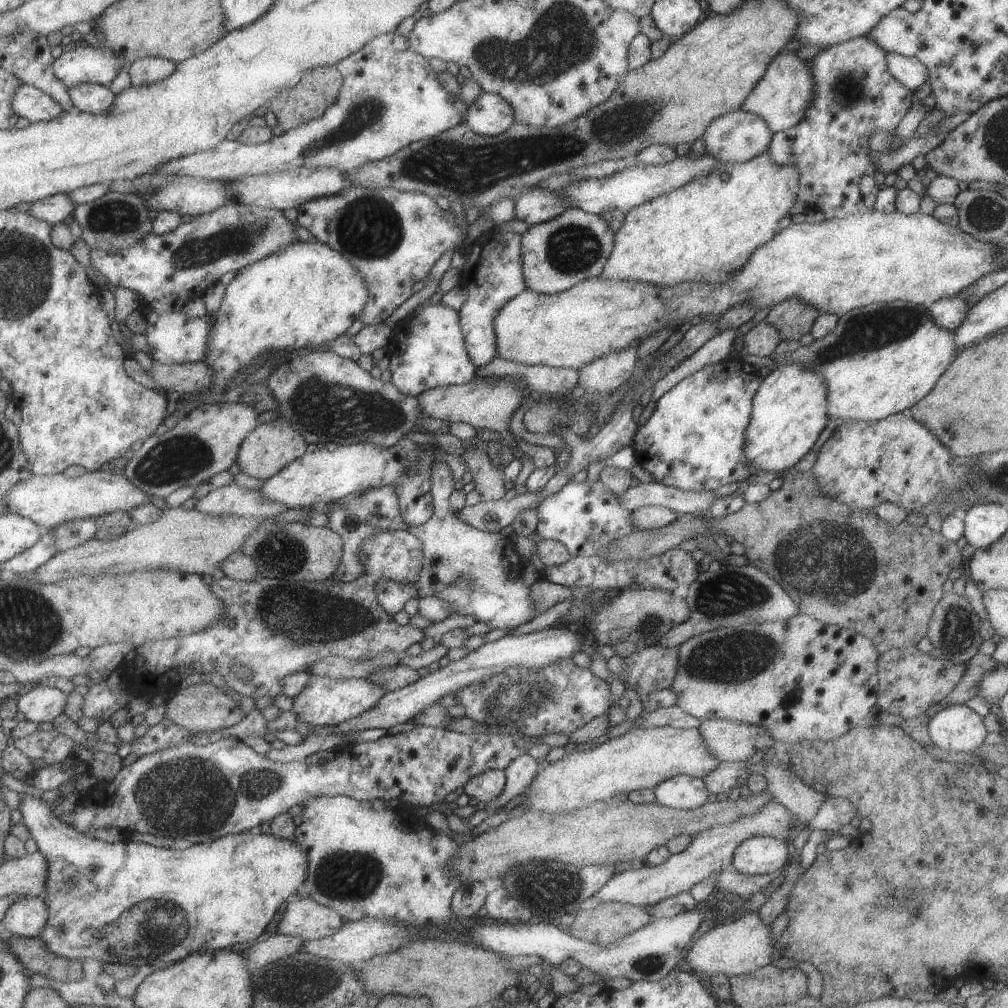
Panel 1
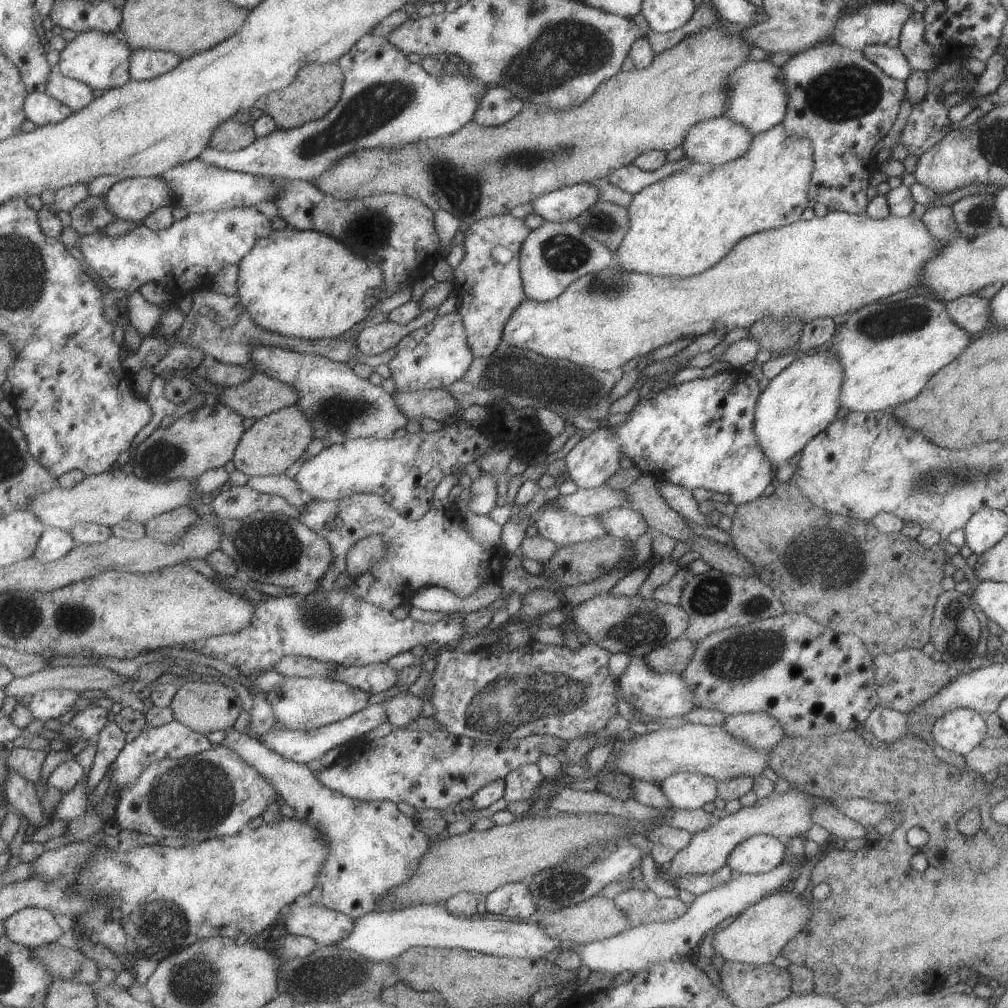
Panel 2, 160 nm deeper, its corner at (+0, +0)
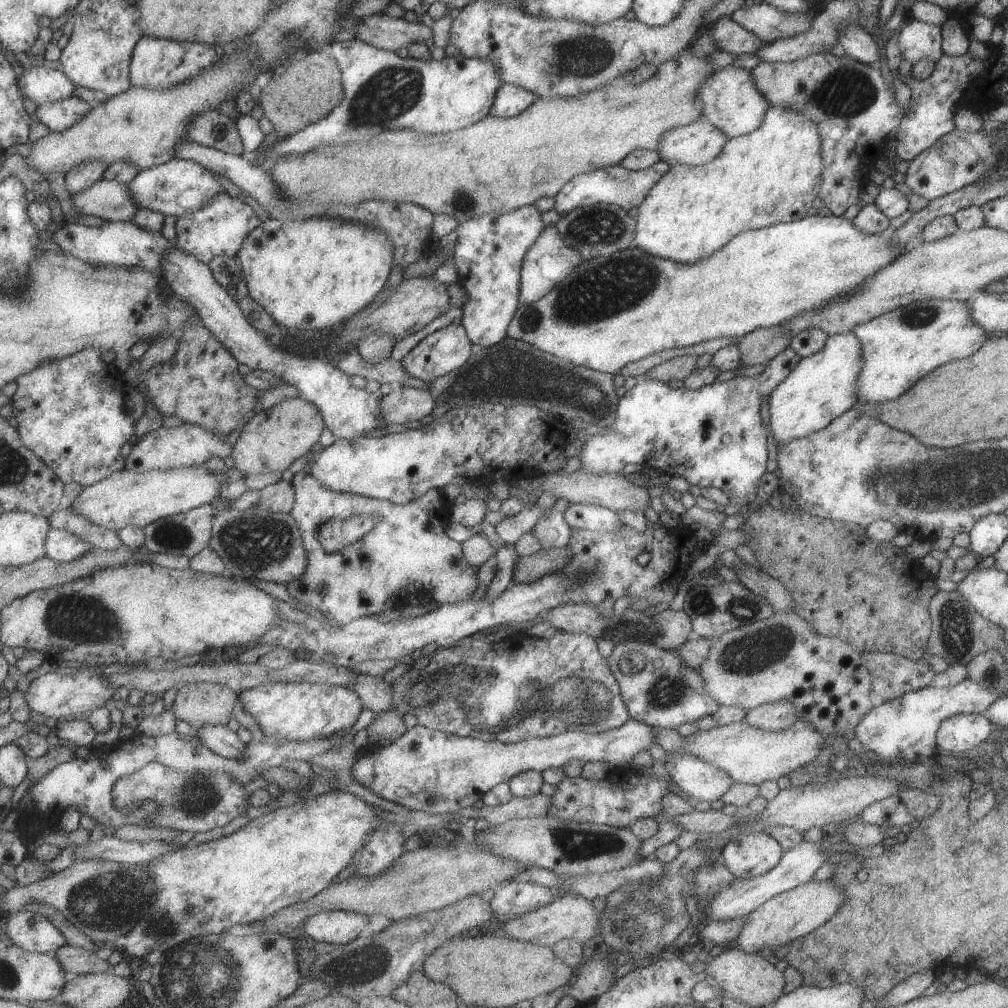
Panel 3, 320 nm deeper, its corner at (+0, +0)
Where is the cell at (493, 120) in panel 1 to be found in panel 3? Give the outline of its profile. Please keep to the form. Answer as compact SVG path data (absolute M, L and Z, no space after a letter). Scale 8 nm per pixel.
M501 83L496 90L488 114L507 118L523 112L535 99L536 94L513 83Z

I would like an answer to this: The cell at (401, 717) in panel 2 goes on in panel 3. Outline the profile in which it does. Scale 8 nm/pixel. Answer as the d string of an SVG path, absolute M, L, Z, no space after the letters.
M356 673L354 684L347 687L359 697L363 709L367 708L374 714L392 710L392 692L381 676Z

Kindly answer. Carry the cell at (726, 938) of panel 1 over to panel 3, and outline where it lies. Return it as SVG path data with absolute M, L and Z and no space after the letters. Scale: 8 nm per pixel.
M811 879L806 883L793 887L791 890L767 899L762 905L759 905L754 911L747 914L745 917L746 921L734 941L737 944L735 948L741 949L746 953L759 952L761 954L768 954L773 950L774 946L786 945L792 940L795 940L795 938L805 936L807 933L810 933L811 930L819 928L819 926L826 923L837 912L837 909L843 901L844 890L841 885L838 885L831 879L824 881L813 881L813 879Z

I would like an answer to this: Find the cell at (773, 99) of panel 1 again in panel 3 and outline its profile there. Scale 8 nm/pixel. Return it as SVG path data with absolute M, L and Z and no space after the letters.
M726 65L719 70L714 70L712 74L708 74L707 78L699 83L694 95L700 102L700 120L712 124L727 138L749 134L755 130L755 127L758 127L763 120L769 106L754 87L752 76L748 70L735 68L733 65Z

